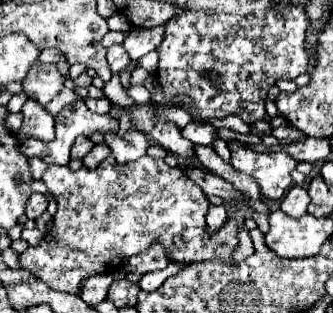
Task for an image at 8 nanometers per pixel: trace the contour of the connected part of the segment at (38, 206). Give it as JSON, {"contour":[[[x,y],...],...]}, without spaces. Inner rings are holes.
{"contour":[[[31,194],[31,202],[27,202],[25,214],[27,214],[27,218],[37,220],[47,210],[47,206],[49,206],[49,200],[45,194]]]}

